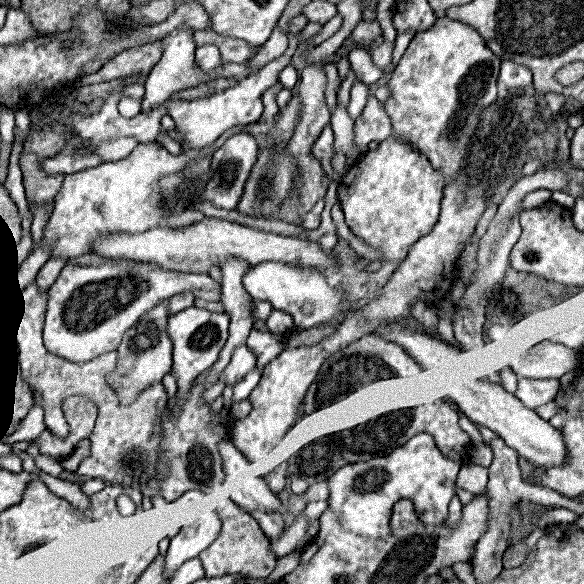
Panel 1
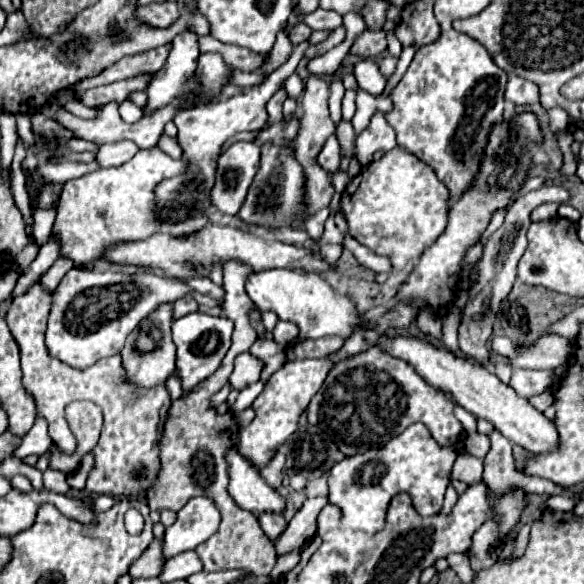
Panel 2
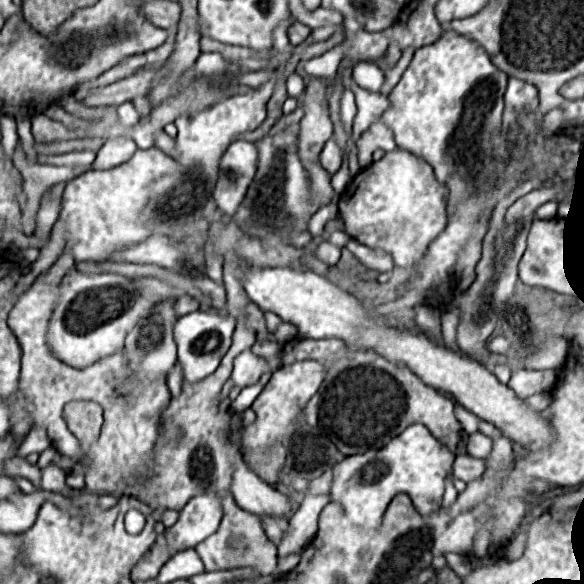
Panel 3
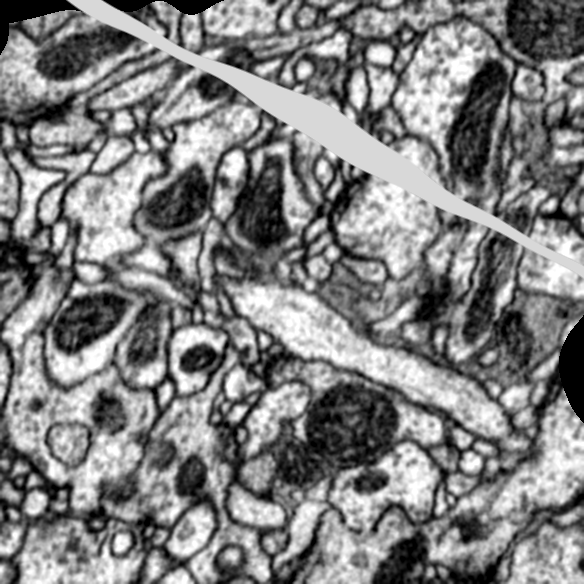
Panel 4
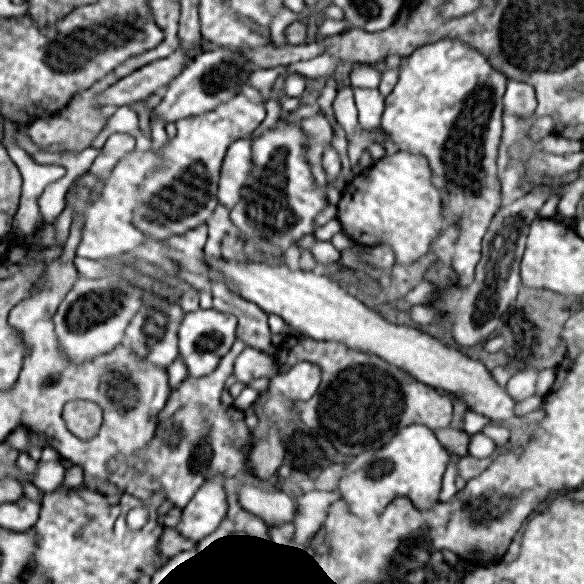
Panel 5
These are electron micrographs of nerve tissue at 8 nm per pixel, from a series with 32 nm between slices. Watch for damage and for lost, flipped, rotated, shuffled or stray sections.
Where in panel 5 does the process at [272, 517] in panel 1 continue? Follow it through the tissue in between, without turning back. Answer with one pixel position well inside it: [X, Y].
[286, 536]

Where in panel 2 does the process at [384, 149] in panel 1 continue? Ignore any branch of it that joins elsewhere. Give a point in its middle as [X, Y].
[397, 207]

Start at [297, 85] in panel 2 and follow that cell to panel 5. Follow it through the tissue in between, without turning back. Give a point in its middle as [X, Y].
[293, 86]

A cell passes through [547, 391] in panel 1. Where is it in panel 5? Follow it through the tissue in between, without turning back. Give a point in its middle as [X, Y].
[521, 388]

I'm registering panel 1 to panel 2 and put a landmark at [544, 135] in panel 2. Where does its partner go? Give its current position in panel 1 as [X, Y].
[537, 121]

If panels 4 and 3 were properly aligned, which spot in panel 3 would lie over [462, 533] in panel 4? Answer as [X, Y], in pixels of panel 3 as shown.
[471, 517]

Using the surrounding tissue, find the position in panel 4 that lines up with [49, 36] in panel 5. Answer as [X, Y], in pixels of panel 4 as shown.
[44, 45]

